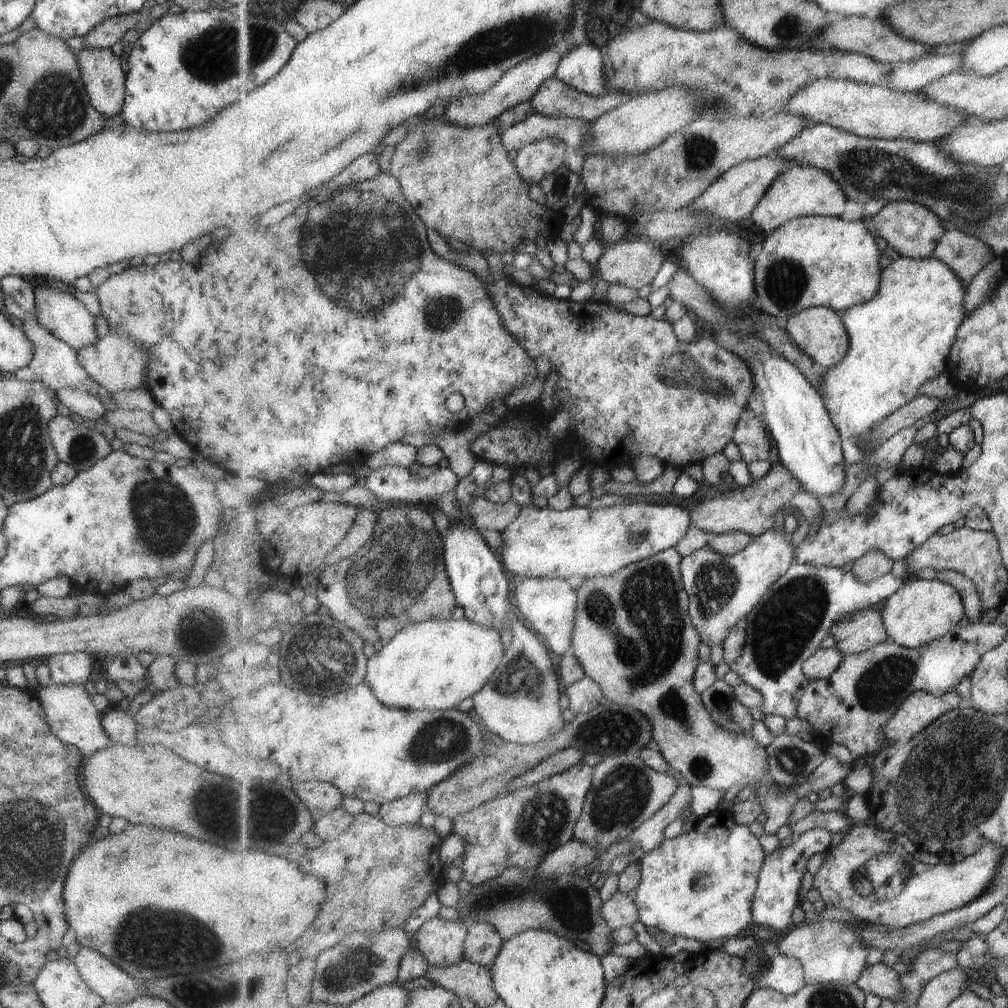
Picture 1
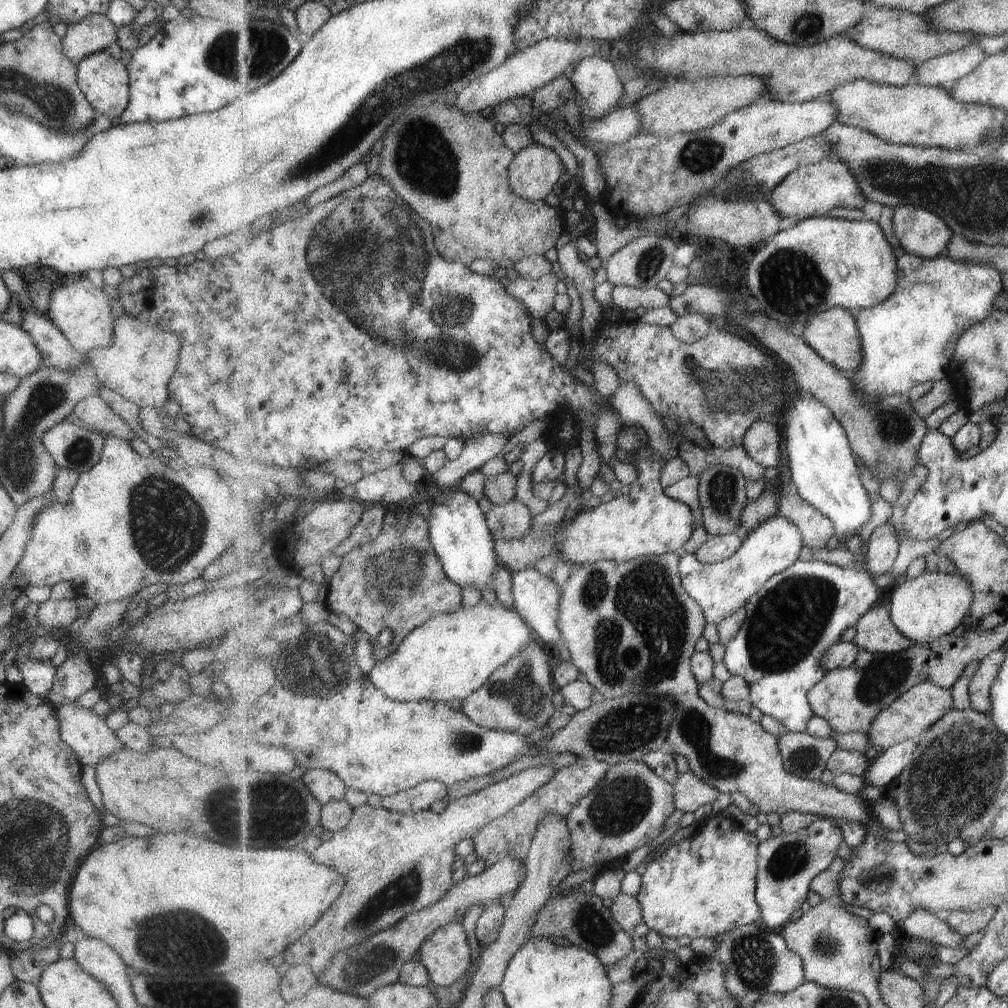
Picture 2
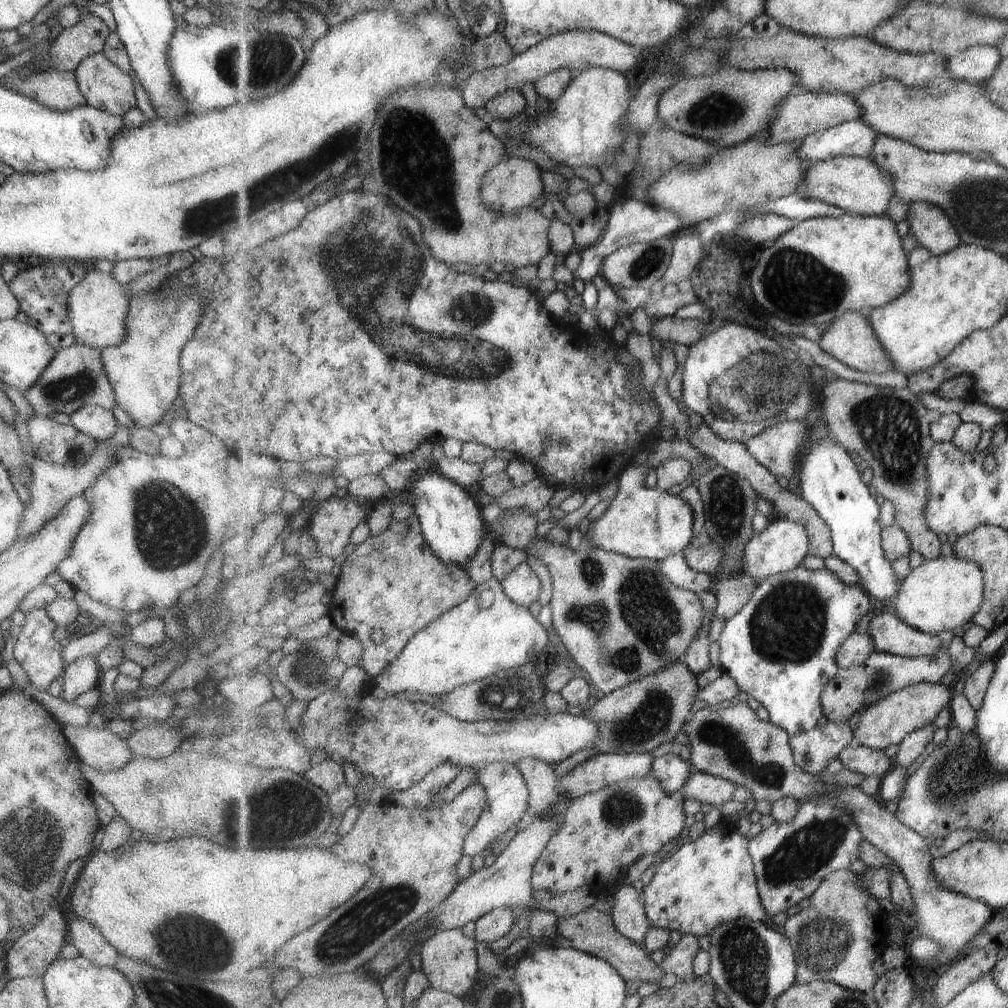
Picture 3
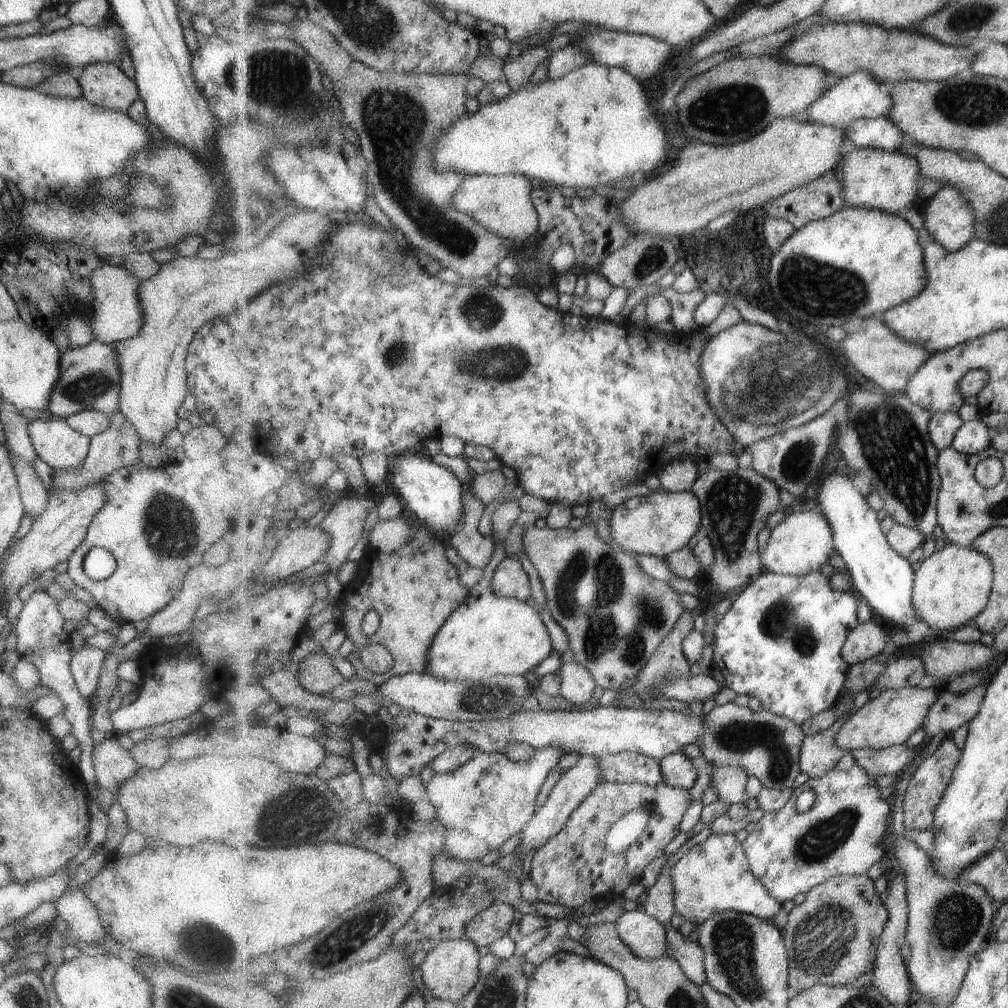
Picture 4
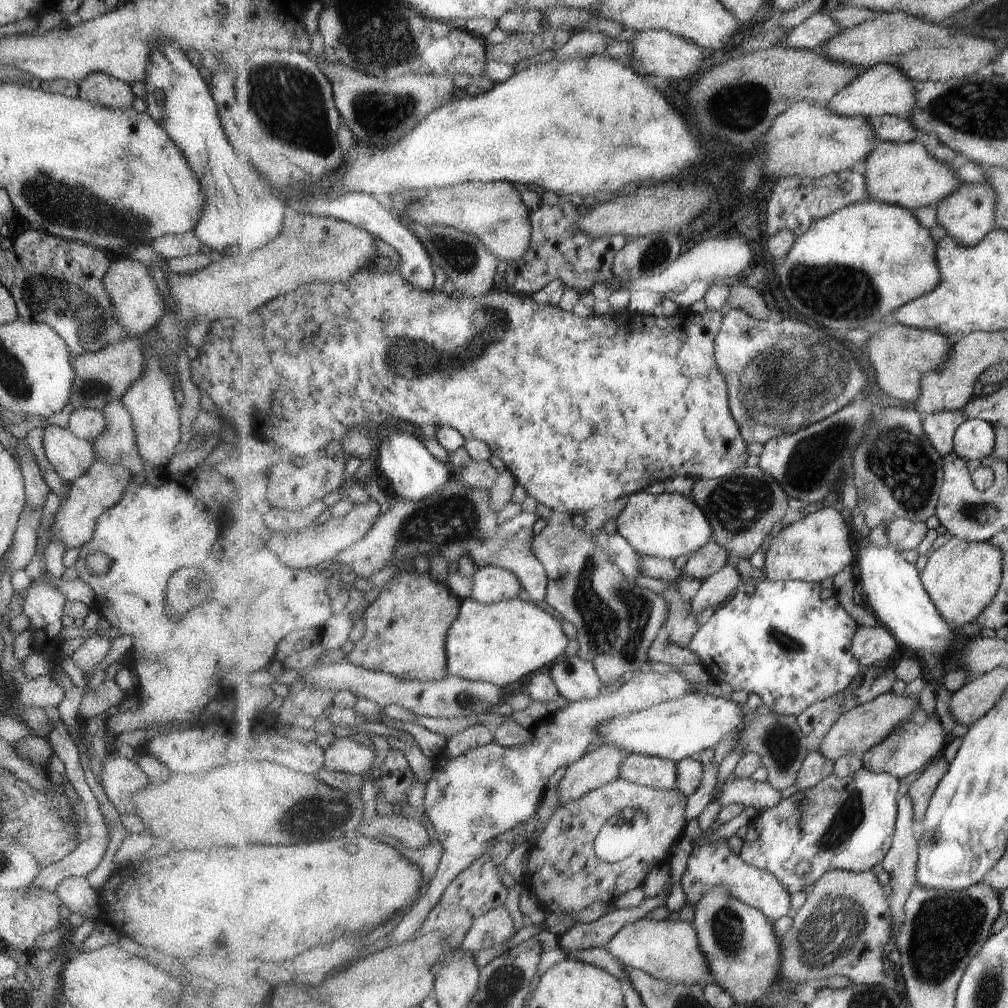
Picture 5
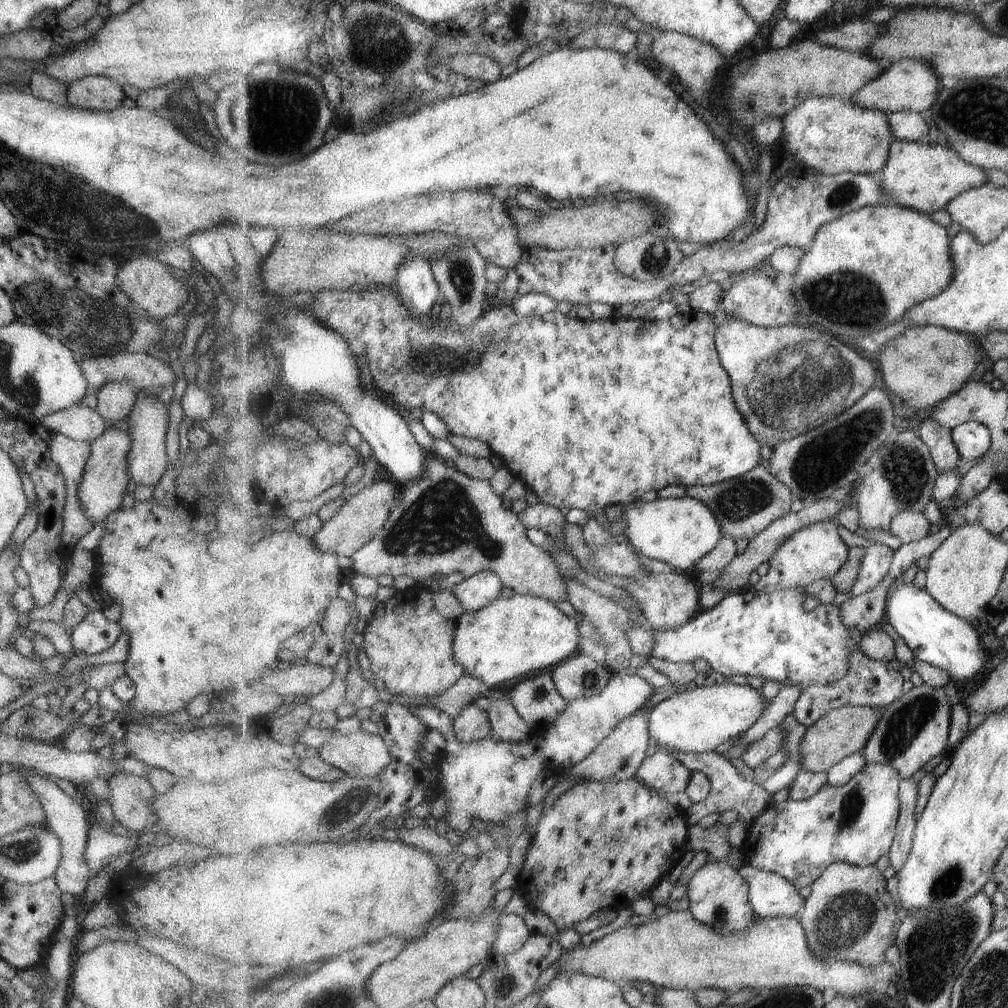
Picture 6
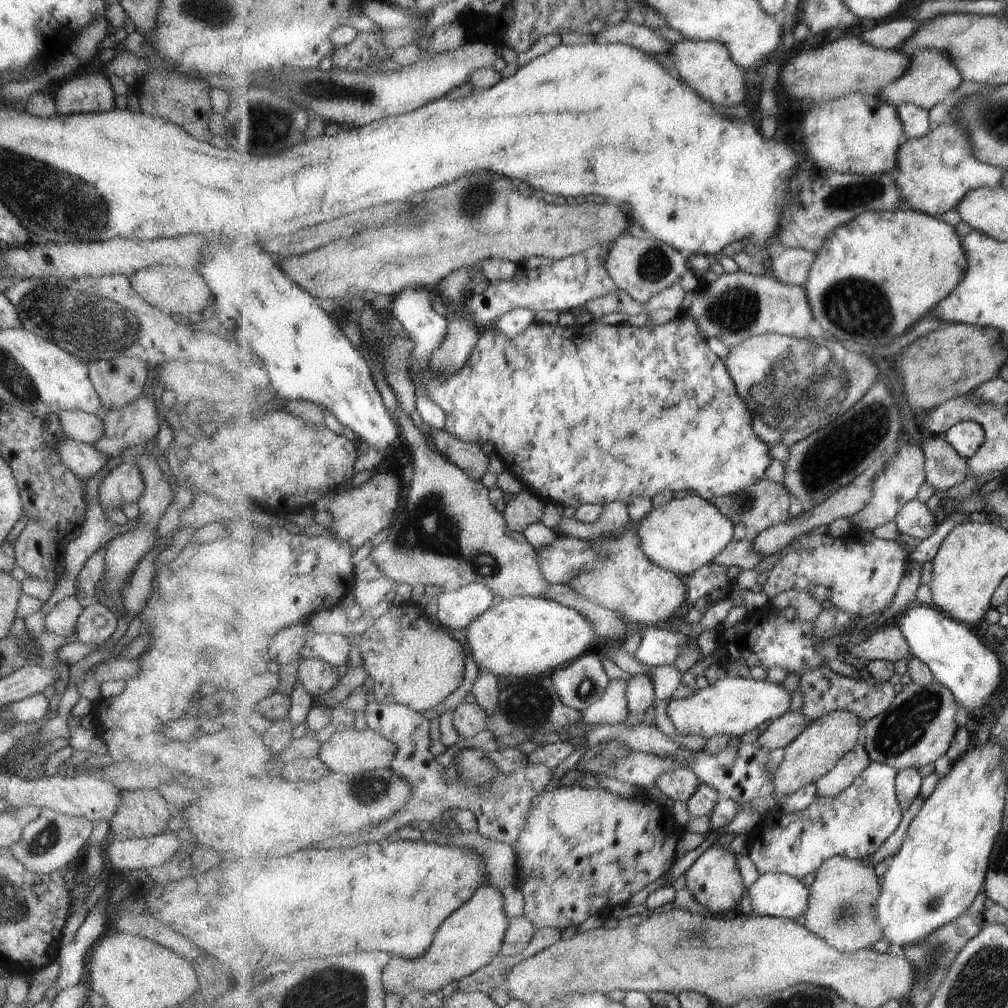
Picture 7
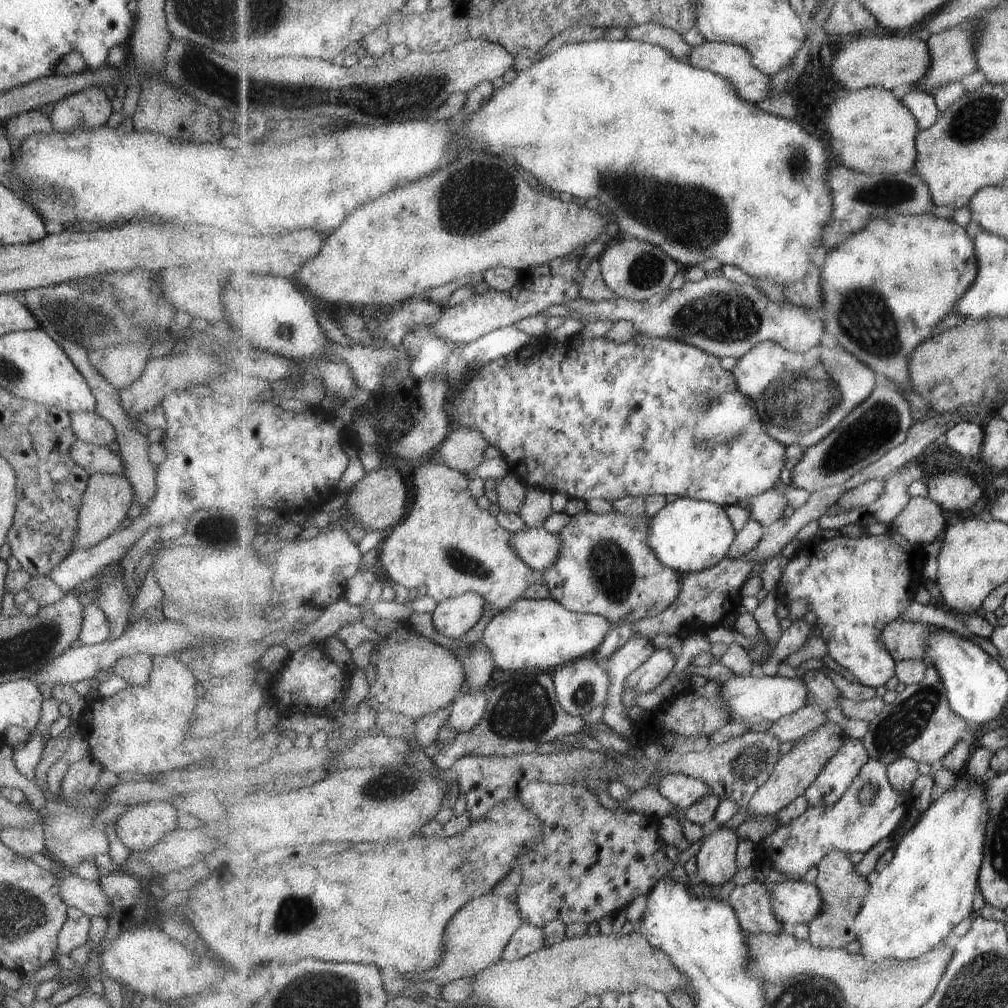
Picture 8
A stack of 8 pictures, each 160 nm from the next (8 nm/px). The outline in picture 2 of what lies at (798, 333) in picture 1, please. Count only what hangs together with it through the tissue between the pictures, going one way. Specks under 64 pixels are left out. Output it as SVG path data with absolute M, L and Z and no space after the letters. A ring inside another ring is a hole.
M833 307L808 320L802 334L805 342L826 361L846 374L860 369L862 363L862 338L856 321L856 313L846 308Z

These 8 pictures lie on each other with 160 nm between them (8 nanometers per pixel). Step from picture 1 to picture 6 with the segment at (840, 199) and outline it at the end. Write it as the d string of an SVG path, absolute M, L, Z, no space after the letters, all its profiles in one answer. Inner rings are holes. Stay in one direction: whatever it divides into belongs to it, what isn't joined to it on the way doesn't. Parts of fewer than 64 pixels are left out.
M895 139L891 144L889 162L883 171L881 186L885 198L891 196L895 205L930 216L934 212L946 210L961 194L987 183L985 170L962 160L960 154L948 144L919 144Z

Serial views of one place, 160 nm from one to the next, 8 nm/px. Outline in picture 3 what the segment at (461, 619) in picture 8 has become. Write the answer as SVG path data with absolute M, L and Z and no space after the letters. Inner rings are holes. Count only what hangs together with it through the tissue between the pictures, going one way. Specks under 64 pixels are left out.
M525 562L521 563L501 584L505 594L517 605L531 606L540 600L543 584L540 576Z

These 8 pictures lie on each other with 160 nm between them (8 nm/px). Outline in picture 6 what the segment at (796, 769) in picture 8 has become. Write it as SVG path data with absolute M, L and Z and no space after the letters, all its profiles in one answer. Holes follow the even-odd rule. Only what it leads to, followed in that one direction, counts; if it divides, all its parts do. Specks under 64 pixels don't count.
M871 706L842 707L825 714L815 726L807 730L801 742L801 770L828 774L847 756L863 753L881 716L883 716L883 711L879 708L871 708Z

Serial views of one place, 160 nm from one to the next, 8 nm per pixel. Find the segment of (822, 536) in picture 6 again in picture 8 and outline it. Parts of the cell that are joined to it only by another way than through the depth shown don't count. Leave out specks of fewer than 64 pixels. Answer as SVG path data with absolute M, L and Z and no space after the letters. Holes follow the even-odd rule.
M838 534L832 539L823 539L804 544L790 559L783 569L777 594L784 604L803 598L809 604L809 610L816 615L816 626L819 636L827 640L831 663L854 682L872 686L885 686L896 675L896 660L882 643L884 628L899 619L898 613L909 608L913 602L915 586L922 582L923 545L907 544L903 538L897 540L897 534L863 535L859 538L848 538ZM897 574L911 576L909 584L897 584Z

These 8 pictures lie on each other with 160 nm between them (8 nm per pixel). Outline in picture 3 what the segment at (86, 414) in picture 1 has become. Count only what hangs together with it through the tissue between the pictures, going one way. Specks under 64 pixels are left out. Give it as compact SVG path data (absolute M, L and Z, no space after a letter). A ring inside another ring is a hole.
M85 404L69 415L69 424L94 440L107 440L117 430L112 411L95 404Z

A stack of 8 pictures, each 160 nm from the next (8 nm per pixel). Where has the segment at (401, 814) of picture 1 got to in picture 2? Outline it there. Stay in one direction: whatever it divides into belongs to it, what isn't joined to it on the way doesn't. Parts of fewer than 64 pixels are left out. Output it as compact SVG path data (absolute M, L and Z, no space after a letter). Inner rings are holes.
M428 780L416 787L385 797L383 804L386 809L396 813L413 814L427 811L437 800L449 795L449 787L441 781Z

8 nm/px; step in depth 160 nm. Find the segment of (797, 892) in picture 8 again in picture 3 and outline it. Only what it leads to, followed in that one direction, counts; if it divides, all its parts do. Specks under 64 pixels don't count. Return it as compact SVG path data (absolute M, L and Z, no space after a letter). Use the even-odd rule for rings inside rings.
M720 820L695 842L687 842L650 872L646 877L641 898L652 927L677 930L681 935L704 937L731 920L747 918L765 922L771 919L761 899L754 860L749 852L749 842L750 838L739 833L735 825Z

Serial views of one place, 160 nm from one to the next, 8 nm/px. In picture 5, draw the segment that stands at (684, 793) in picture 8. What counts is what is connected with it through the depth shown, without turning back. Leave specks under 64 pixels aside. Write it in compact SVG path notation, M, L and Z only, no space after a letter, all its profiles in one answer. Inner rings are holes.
M634 753L621 762L620 778L656 790L675 790L677 763L665 758Z

